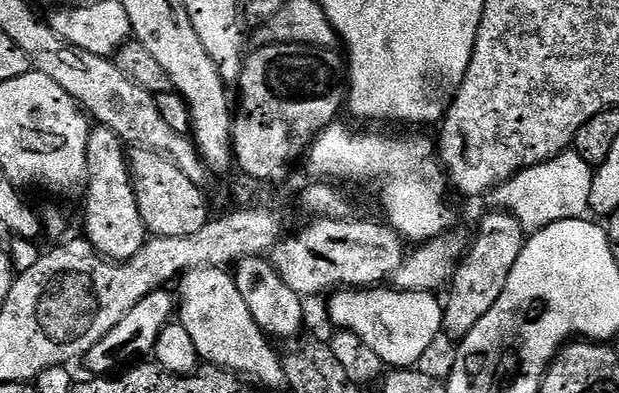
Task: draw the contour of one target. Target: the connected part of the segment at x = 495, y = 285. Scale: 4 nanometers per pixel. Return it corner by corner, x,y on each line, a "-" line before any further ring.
491,209
484,213
478,222
478,235
473,235
468,249
461,262
458,263
458,271
454,273
449,283
450,295
444,298
442,308
442,334
445,337
461,340
480,324
484,312
500,300
500,292
504,292
504,284
520,256
523,246
526,244
528,234
522,230
516,216
507,213
503,209

